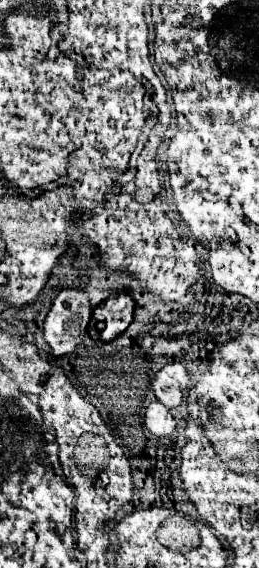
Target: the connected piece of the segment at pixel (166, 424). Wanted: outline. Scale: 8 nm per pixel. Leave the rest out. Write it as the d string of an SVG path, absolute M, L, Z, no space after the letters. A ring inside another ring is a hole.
M152 402L146 410L146 418L144 418L144 426L158 438L164 438L164 436L170 436L176 428L176 422L170 414L170 410L160 404L160 402Z

